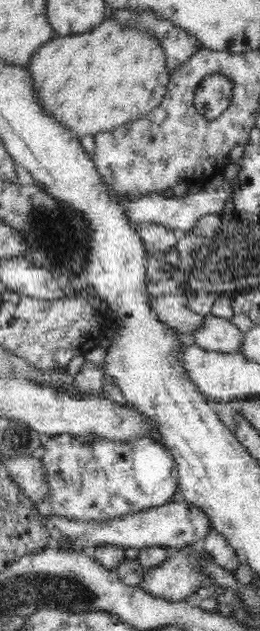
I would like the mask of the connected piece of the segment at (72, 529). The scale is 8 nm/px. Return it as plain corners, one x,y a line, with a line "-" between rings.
166,503
138,513
130,513
124,517
116,517
110,521
87,521
86,519
68,519
53,515
44,519
51,534
51,540
56,547
68,552
83,552
86,547
98,545
117,545
122,548
145,548
150,546
176,547
178,549
188,544
200,545
206,533
212,529
212,522
202,510
196,506
183,503

